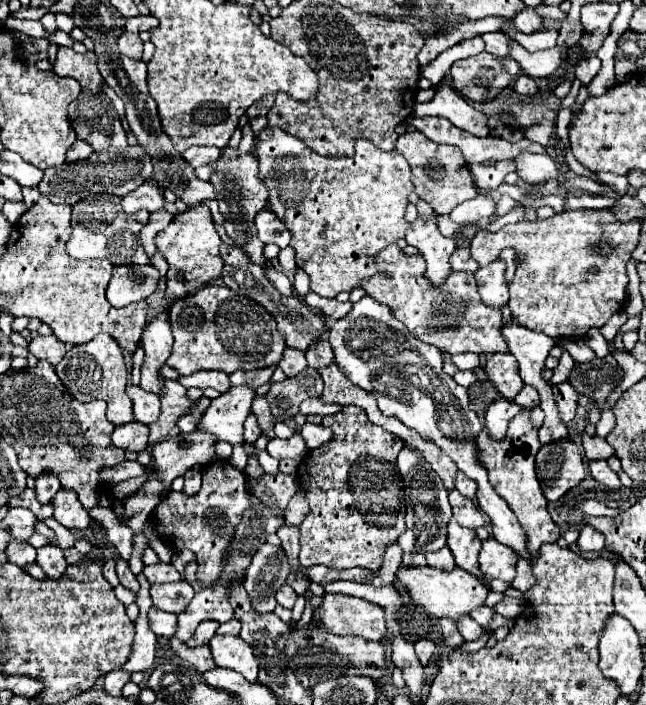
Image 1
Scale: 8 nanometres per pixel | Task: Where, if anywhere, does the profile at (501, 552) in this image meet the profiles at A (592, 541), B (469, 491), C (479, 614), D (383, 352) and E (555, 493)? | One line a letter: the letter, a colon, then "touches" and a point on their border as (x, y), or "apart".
A: apart
B: apart
C: apart
D: touches (506, 545)
E: apart

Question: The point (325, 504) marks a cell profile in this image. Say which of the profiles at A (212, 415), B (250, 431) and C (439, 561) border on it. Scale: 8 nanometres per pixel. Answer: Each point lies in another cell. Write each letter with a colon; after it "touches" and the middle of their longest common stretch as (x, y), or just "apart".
A: apart
B: apart
C: apart

